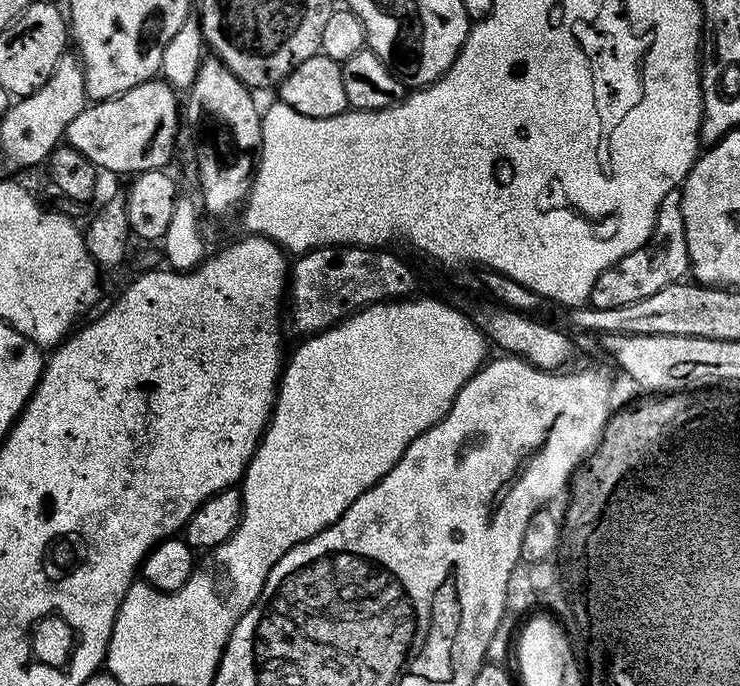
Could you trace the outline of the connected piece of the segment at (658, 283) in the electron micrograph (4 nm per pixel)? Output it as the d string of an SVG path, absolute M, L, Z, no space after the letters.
M674 191L666 194L662 198L662 206L656 209L656 225L654 230L648 233L647 242L638 250L634 250L634 254L626 254L626 258L622 258L600 275L598 282L594 282L594 290L590 292L588 304L598 310L614 310L616 306L630 306L630 302L642 302L642 298L650 298L653 294L658 294L658 290L666 290L666 286L681 283L689 272L686 222L682 218L680 192Z

